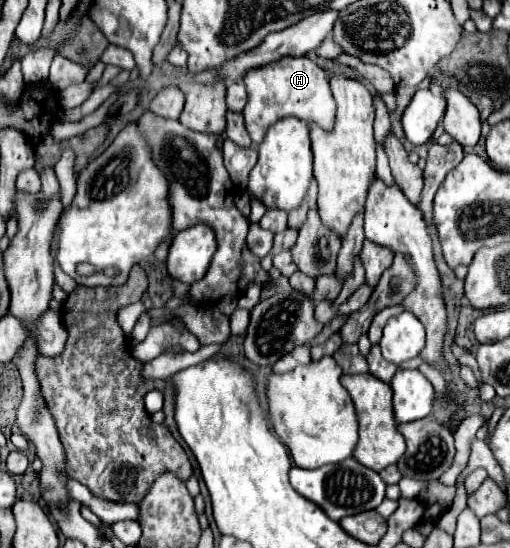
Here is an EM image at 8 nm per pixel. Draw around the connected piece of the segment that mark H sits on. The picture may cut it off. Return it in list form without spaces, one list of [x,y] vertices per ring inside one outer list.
[[[308,56],[280,58],[280,62],[270,62],[260,70],[248,70],[248,74],[244,74],[242,80],[248,90],[248,104],[242,114],[252,144],[260,144],[264,140],[268,126],[284,116],[298,116],[306,122],[316,122],[326,130],[332,128],[336,102],[330,92],[328,76]]]

